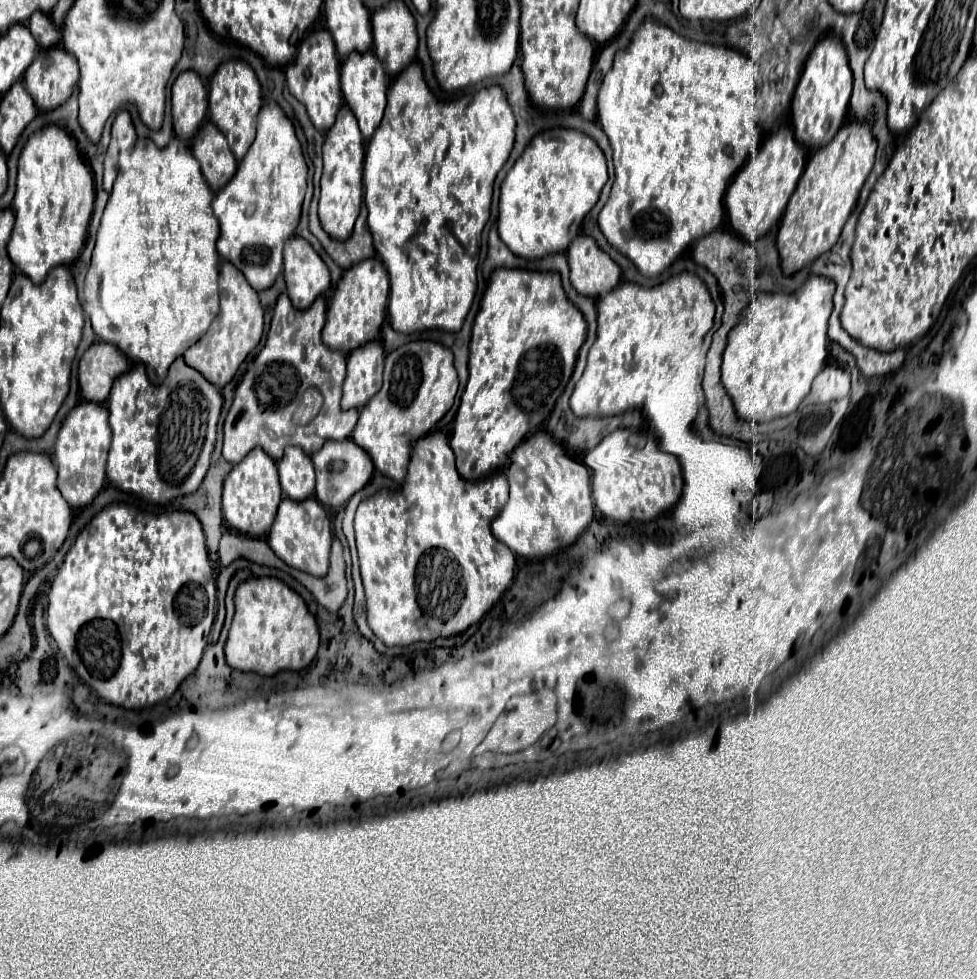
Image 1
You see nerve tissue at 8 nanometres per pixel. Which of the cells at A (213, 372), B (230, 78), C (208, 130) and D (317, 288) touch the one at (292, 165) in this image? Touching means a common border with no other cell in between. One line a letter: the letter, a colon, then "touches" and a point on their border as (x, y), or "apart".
A: touches (242, 274)
B: touches (254, 131)
C: touches (230, 179)
D: touches (282, 251)

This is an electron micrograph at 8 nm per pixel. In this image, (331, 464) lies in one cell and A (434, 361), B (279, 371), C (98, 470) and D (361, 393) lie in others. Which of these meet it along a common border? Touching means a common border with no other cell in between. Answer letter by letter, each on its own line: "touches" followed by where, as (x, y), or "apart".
A: touches (364, 449)
B: touches (330, 438)
C: apart
D: apart

